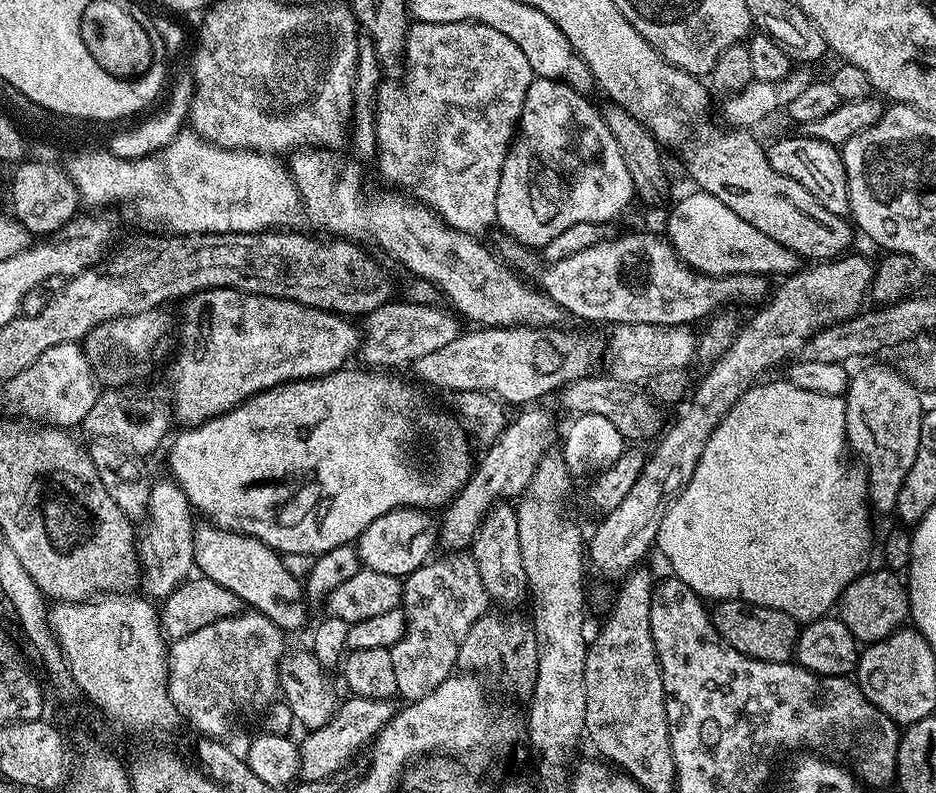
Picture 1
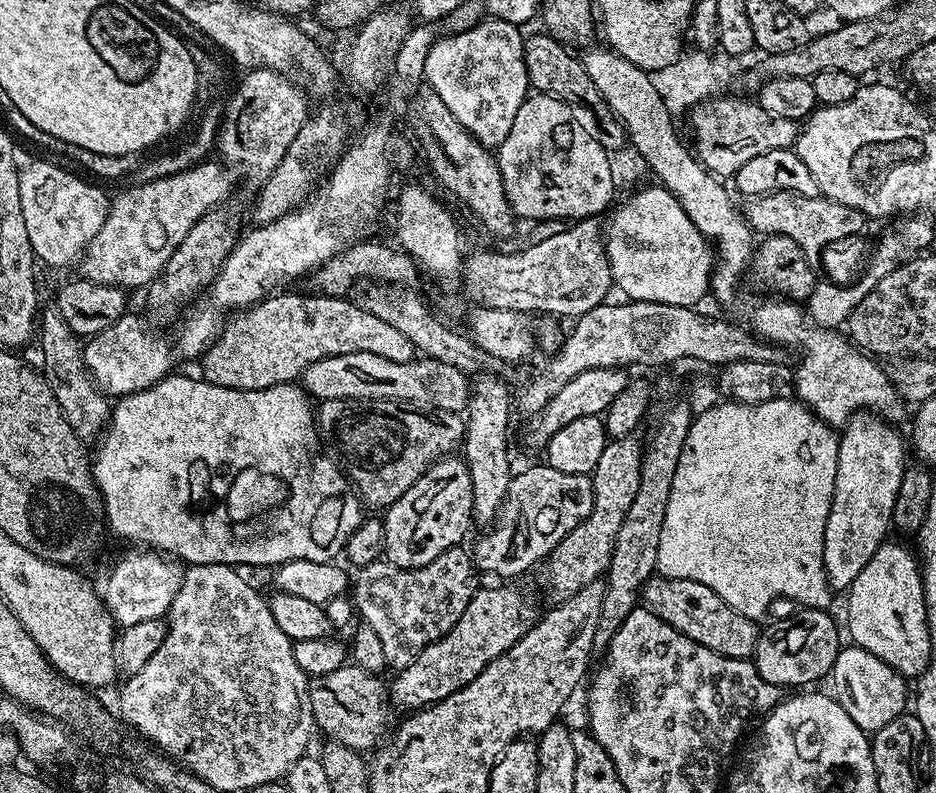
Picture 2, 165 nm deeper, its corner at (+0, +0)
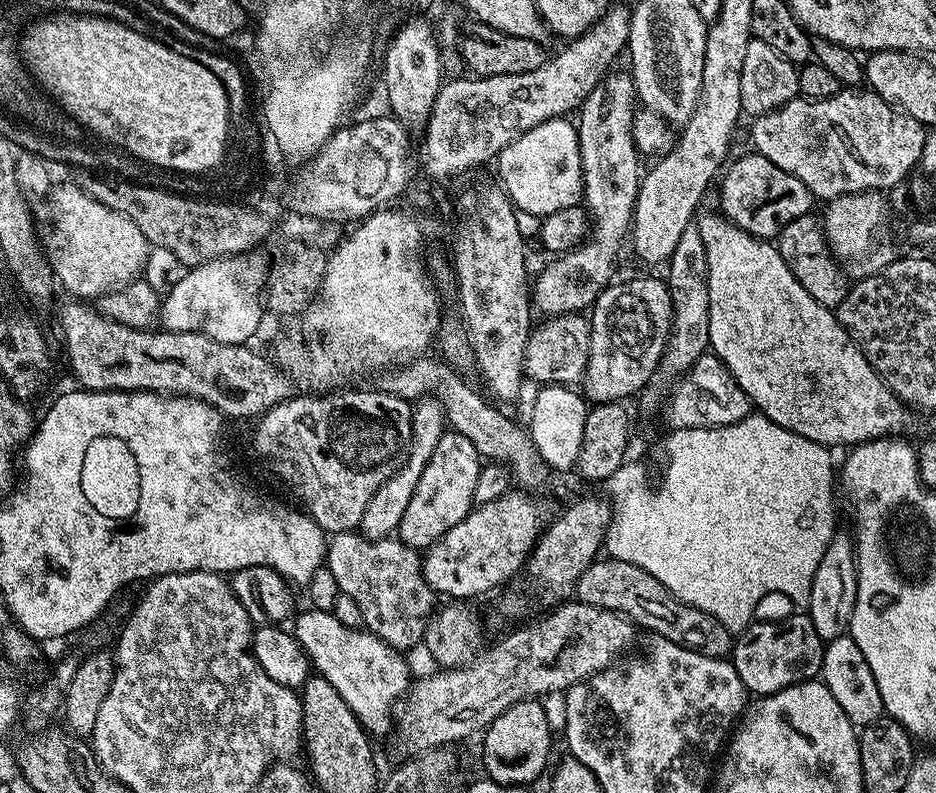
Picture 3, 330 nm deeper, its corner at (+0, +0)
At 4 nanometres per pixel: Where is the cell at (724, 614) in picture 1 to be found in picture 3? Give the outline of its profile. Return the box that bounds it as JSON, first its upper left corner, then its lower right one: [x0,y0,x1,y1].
[574,558,734,659]

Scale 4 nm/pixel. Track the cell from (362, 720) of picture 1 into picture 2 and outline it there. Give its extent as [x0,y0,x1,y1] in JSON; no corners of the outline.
[387,587,542,710]

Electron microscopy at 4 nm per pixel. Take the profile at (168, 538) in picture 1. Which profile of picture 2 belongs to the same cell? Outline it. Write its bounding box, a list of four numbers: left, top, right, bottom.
[102,548,183,628]

